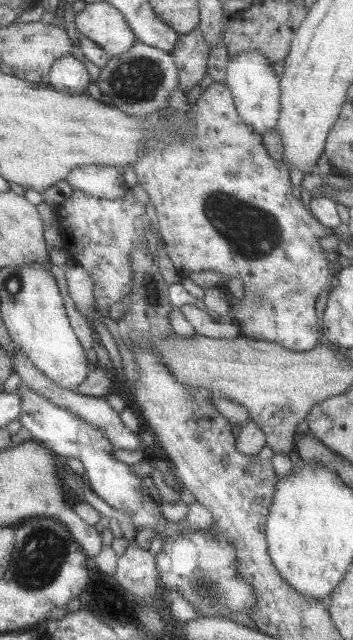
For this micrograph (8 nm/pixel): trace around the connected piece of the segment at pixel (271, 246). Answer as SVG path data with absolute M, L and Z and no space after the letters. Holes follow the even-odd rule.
M213 81L207 89L203 90L195 96L195 102L190 110L190 125L186 128L184 135L173 133L170 141L163 139L155 139L154 141L147 141L144 146L143 152L138 154L137 164L134 164L137 170L138 184L141 185L149 195L150 202L155 207L157 212L157 220L164 239L166 252L170 256L175 269L178 271L184 270L183 274L191 274L193 272L199 273L204 271L213 270L220 275L223 275L226 282L229 280L241 280L244 287L244 296L238 300L237 308L232 311L230 318L236 318L240 324L240 330L245 334L245 337L250 337L254 340L275 342L283 348L293 350L294 352L309 351L315 346L319 345L319 334L317 326L317 296L321 294L322 290L331 288L333 284L333 276L331 276L331 267L333 263L327 260L325 250L319 244L319 240L327 237L329 228L321 225L317 218L303 206L302 200L298 197L297 191L291 186L289 179L288 164L285 162L277 162L274 158L270 157L264 145L262 134L254 132L247 123L242 121L239 116L236 104L231 89L225 82ZM171 150L177 150L177 166L175 168L183 168L193 164L195 170L167 170L165 168L165 156L171 154Z

